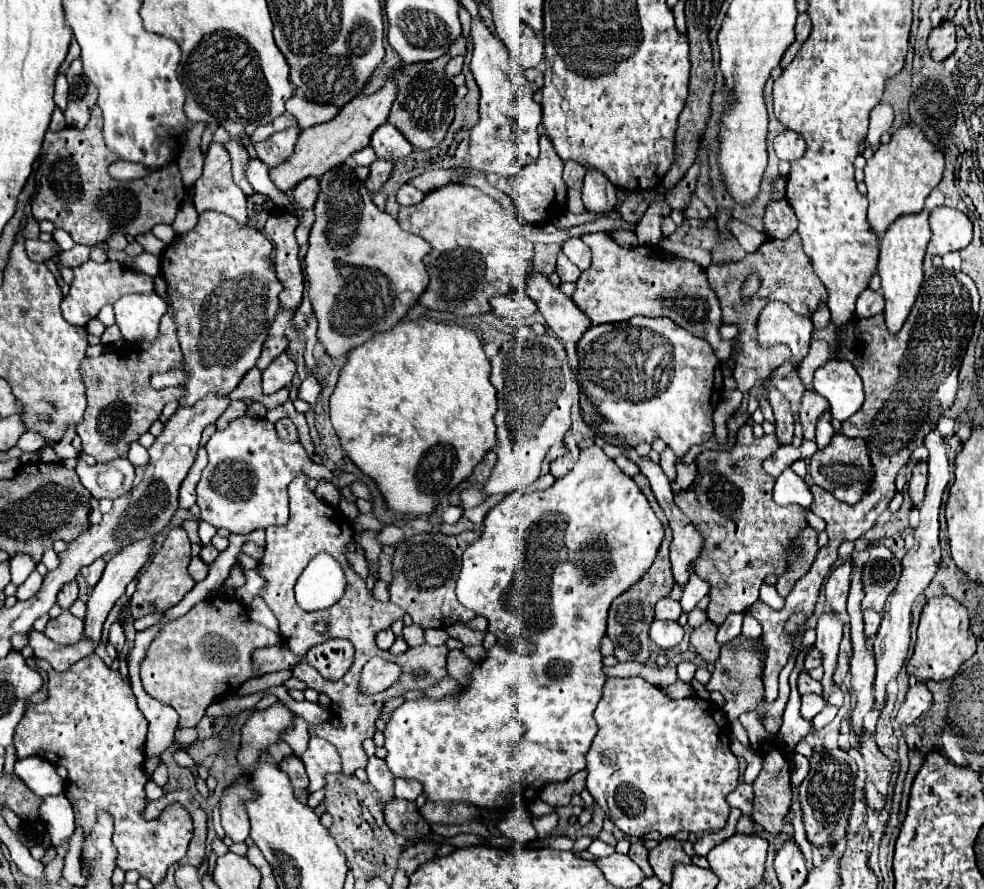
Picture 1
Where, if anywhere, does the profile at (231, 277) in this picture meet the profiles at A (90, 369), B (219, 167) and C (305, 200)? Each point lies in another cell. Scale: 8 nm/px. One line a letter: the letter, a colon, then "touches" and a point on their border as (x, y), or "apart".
A: touches (179, 345)
B: touches (227, 215)
C: apart

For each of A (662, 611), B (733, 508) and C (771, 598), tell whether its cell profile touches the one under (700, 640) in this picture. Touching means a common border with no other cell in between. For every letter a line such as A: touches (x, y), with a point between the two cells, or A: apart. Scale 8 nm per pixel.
A: apart
B: touches (713, 622)
C: apart

